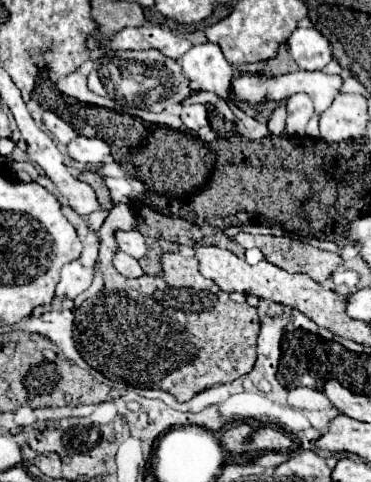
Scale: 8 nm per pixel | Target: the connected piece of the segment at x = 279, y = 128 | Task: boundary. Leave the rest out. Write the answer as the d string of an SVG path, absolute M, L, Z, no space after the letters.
M281 107L275 109L273 115L271 115L271 119L269 119L269 123L267 123L267 127L269 127L269 131L273 135L283 137L285 135L285 109L281 109Z

